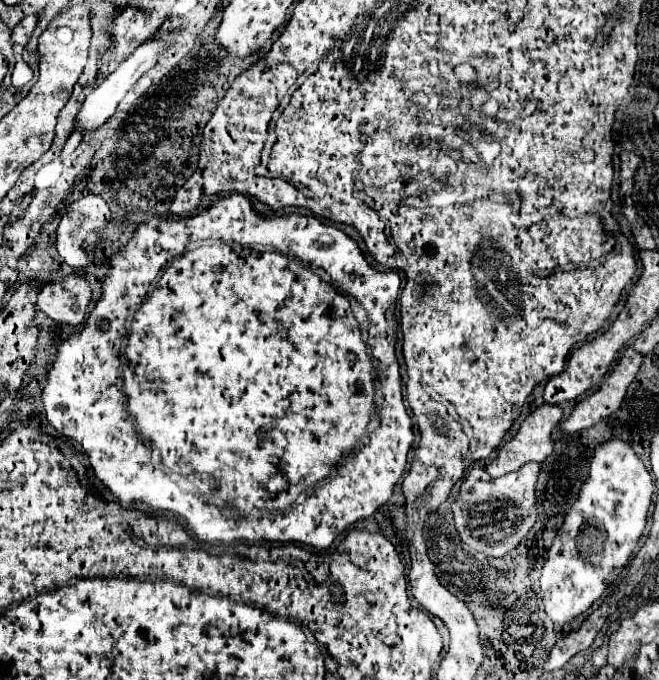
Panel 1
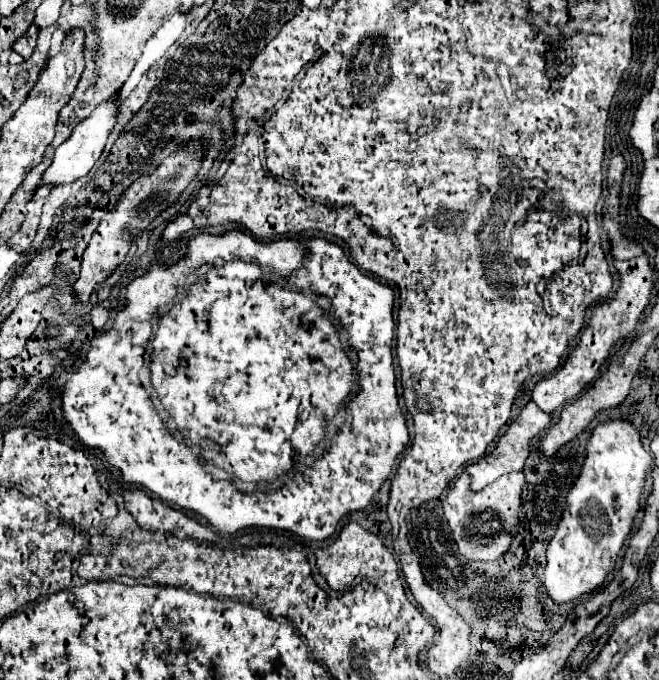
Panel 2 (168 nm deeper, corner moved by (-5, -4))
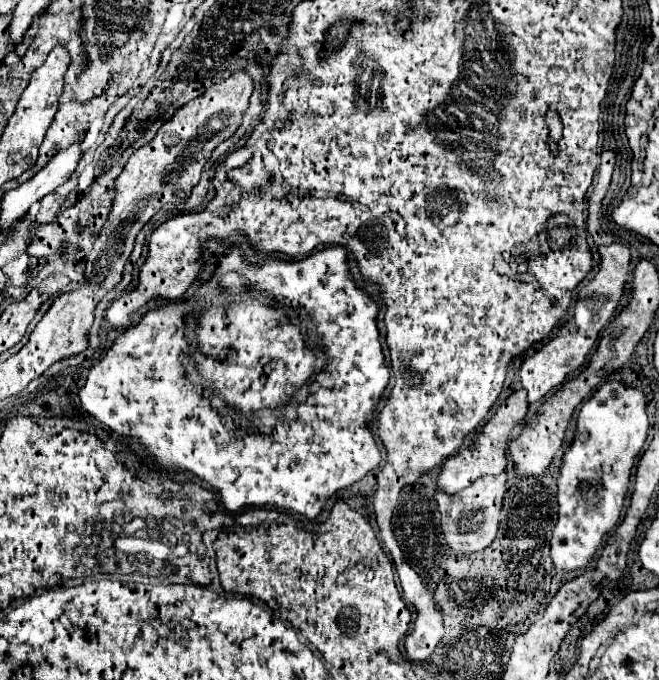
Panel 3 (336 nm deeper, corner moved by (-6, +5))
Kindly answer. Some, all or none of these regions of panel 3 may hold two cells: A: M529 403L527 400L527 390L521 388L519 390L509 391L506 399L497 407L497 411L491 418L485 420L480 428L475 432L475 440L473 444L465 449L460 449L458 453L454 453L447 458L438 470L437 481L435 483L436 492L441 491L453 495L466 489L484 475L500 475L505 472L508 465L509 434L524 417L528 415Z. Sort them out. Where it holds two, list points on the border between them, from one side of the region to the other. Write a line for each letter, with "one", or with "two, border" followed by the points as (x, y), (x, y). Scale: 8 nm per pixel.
A: one

